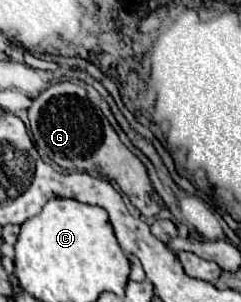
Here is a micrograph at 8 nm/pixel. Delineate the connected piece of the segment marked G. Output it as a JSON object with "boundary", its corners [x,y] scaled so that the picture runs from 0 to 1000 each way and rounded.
{"boundary":[[[241,272],[166,305],[158,325],[133,331],[116,358],[133,464],[183,530],[241,543],[257,563],[349,563],[349,570],[415,570],[473,596],[498,629],[539,656],[539,669],[598,709],[647,715],[664,702],[664,675],[631,669],[631,603],[606,576],[598,543],[498,470],[490,444],[423,377],[407,351],[390,351],[357,298],[299,272]]]}

